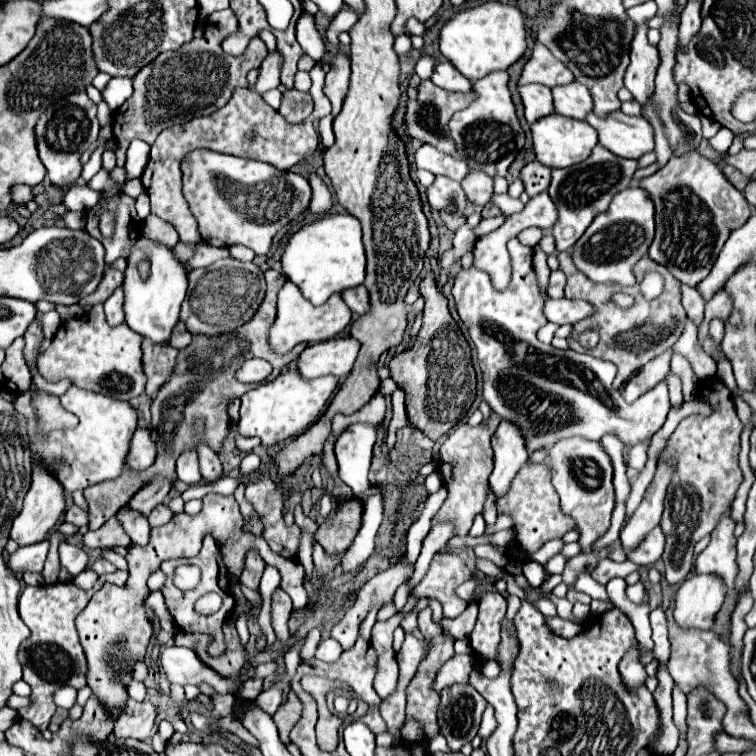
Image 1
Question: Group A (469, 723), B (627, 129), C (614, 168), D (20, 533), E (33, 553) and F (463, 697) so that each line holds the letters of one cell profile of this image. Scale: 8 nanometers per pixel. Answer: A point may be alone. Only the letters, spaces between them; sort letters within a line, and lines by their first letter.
A F
B
C
D
E

